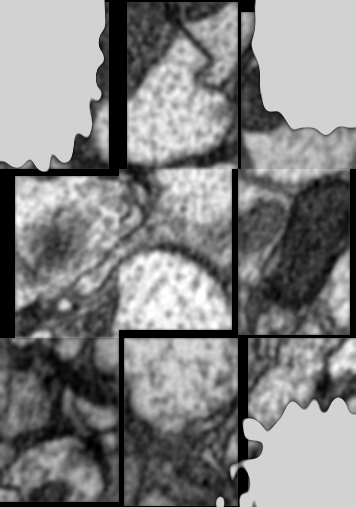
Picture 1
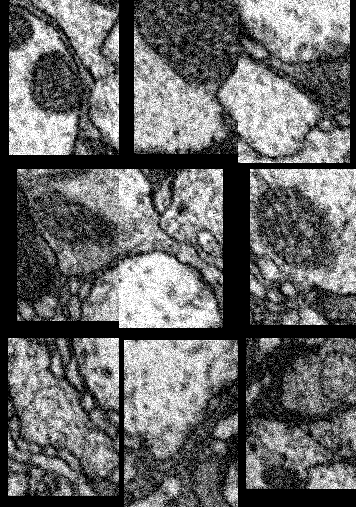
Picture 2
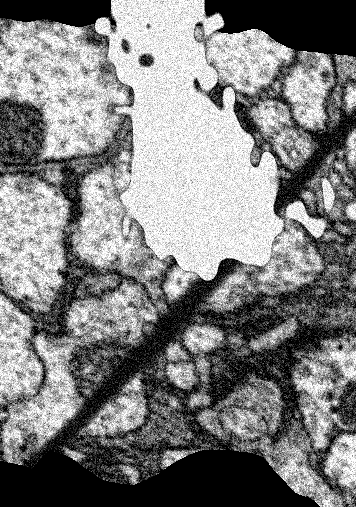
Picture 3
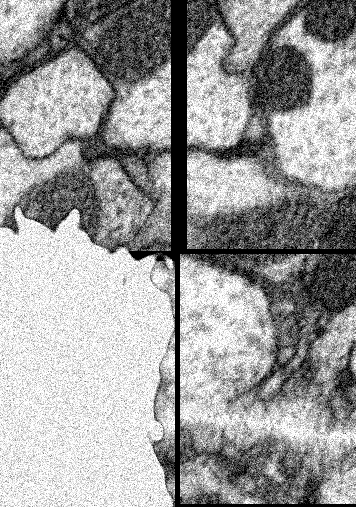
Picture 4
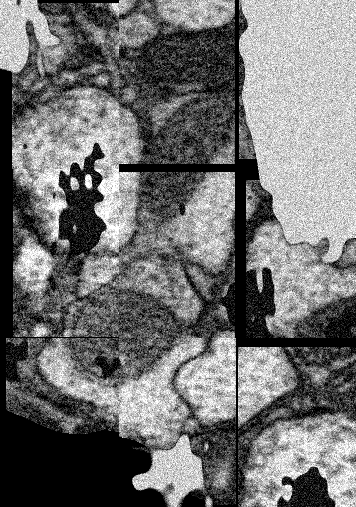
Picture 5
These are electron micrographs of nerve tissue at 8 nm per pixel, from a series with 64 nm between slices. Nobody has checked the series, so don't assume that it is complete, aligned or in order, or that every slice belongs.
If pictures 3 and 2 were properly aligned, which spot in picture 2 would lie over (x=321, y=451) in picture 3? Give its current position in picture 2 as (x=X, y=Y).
(x=334, y=459)

